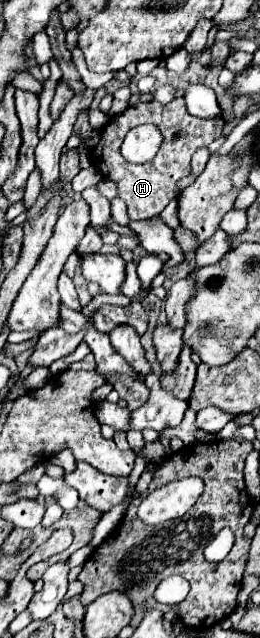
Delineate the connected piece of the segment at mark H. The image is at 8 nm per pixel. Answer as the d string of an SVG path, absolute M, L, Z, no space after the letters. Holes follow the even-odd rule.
M174 99L170 103L156 103L156 101L148 101L148 103L138 103L134 107L128 107L126 111L114 115L110 119L110 123L102 129L100 133L100 143L90 151L94 167L98 167L98 171L112 179L118 185L118 197L128 205L128 217L132 221L136 219L148 219L154 215L160 215L160 211L180 195L180 189L176 187L176 181L180 177L190 175L190 157L200 149L200 147L208 147L214 139L218 139L222 135L222 127L224 127L224 119L222 117L212 117L212 119L198 119L192 117L184 105L184 99ZM142 123L152 123L160 129L164 141L160 145L160 151L156 153L156 157L144 165L138 163L128 163L122 153L120 153L120 145L124 141L124 135Z

